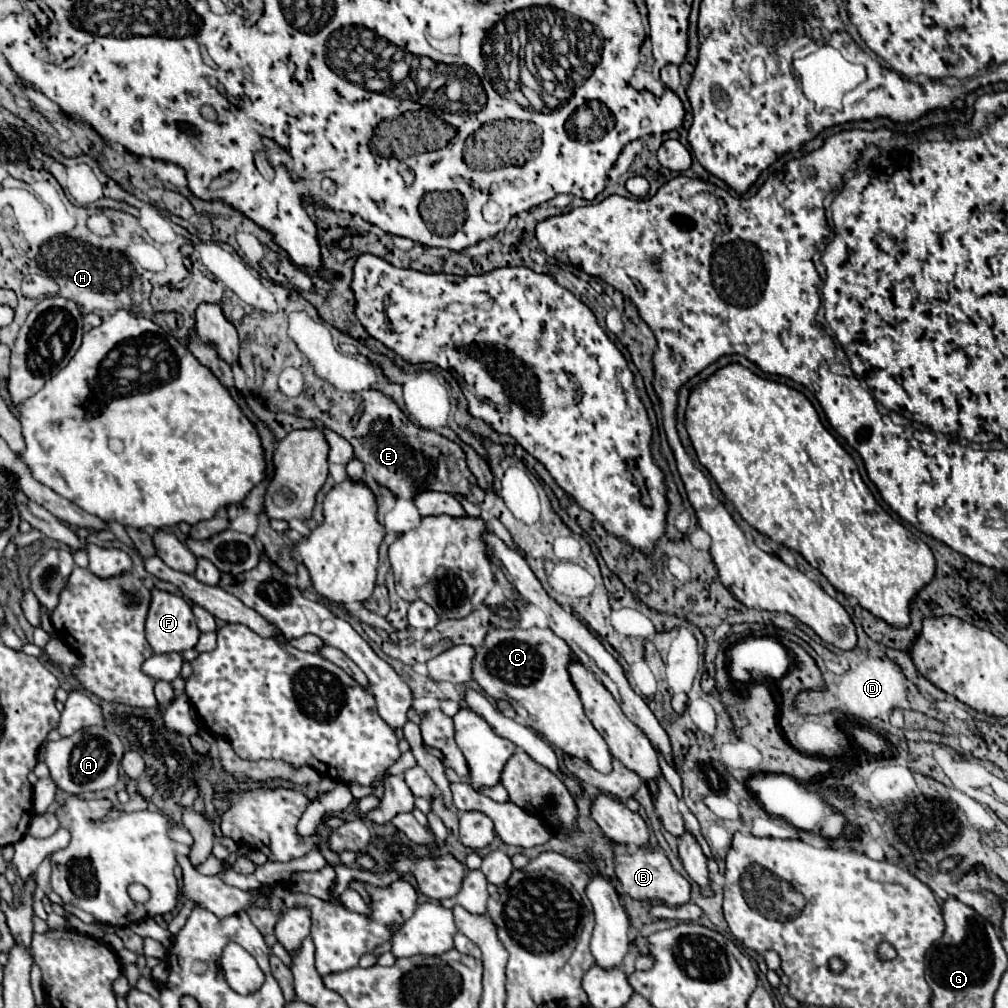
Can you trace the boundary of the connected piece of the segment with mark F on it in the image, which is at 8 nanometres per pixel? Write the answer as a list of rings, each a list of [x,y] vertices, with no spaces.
[[[152,591],[152,605],[148,611],[148,619],[146,619],[146,639],[152,645],[154,653],[182,653],[192,649],[198,643],[200,637],[200,629],[196,625],[194,613],[190,609],[190,603],[174,593],[168,591]]]

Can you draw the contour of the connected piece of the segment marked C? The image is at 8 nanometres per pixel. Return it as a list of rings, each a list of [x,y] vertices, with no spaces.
[[[494,629],[486,635],[484,645],[476,649],[474,681],[494,699],[504,699],[506,693],[506,699],[528,727],[544,735],[560,751],[586,759],[596,771],[606,773],[612,767],[612,755],[602,735],[584,715],[582,701],[570,683],[566,671],[570,655],[572,651],[566,641],[550,629]]]

